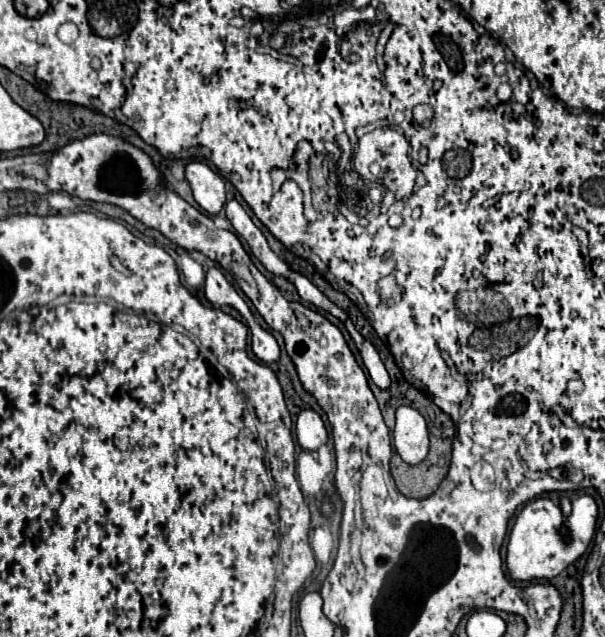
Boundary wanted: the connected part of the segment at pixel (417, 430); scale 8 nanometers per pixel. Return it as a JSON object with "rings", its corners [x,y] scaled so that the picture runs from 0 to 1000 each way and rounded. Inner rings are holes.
{"rings":[[[660,639],[648,689],[660,717],[676,730],[693,730],[709,711],[709,677],[699,651],[683,639]]]}

